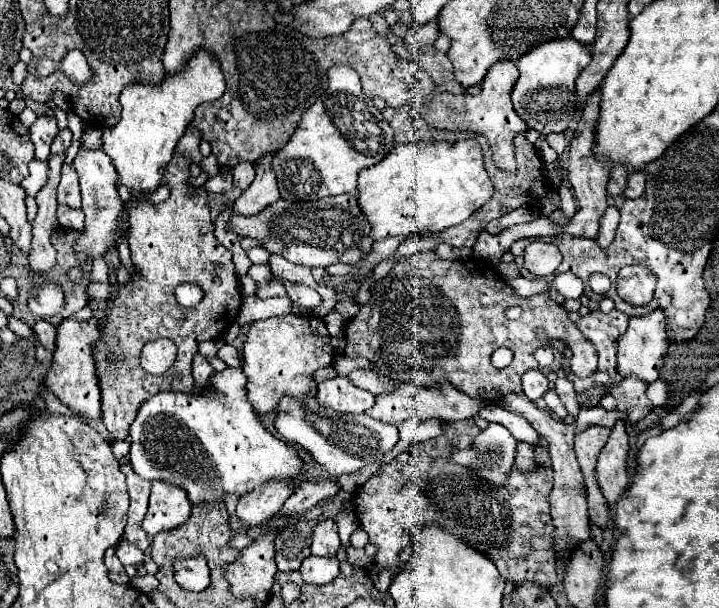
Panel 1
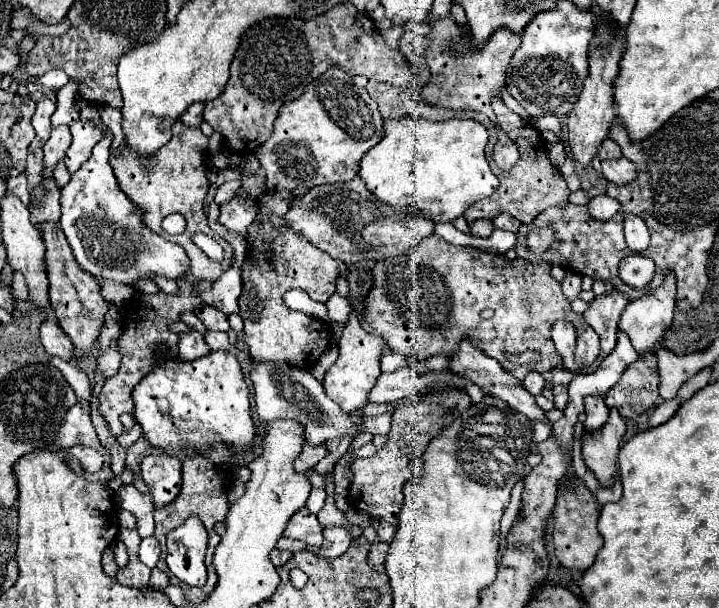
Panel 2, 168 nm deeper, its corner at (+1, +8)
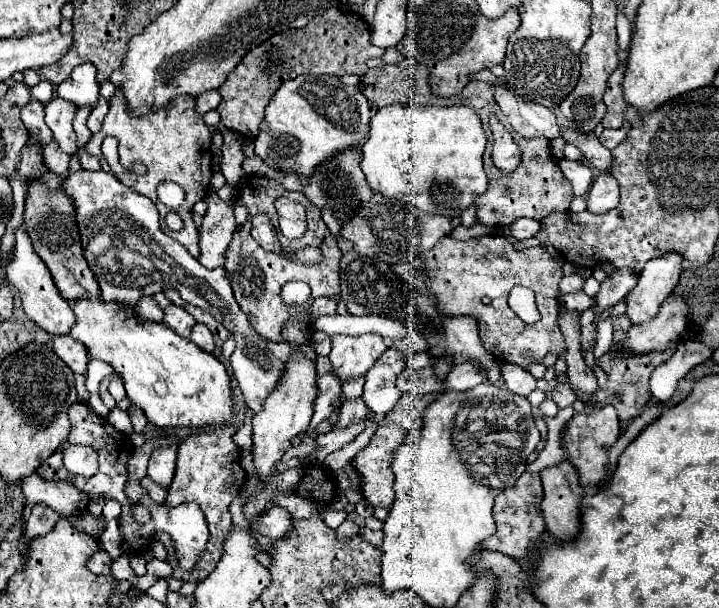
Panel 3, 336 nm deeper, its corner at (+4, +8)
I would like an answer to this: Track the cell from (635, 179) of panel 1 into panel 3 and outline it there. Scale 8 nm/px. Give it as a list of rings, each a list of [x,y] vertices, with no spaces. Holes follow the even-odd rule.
[[[561,128],[561,136],[565,136],[565,140],[569,140],[571,144],[579,146],[583,156],[591,162],[591,166],[597,172],[609,172],[613,168],[611,152],[601,146],[601,142],[595,138],[595,134],[581,134],[571,128]]]

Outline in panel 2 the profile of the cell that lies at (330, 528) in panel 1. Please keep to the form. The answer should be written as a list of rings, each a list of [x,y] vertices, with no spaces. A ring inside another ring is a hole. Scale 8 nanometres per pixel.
[[[308,508],[298,510],[288,520],[288,524],[284,528],[284,536],[296,538],[296,540],[304,540],[308,546],[320,546],[322,538],[324,538],[318,518]]]

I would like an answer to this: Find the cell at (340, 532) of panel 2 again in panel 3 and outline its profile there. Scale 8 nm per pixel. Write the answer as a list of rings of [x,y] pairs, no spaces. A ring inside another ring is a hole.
[[[345,520],[339,528],[335,528],[337,540],[347,540],[349,536],[353,536],[353,534],[357,534],[357,532],[359,532],[359,526],[357,526],[355,522],[351,522],[351,520]]]

